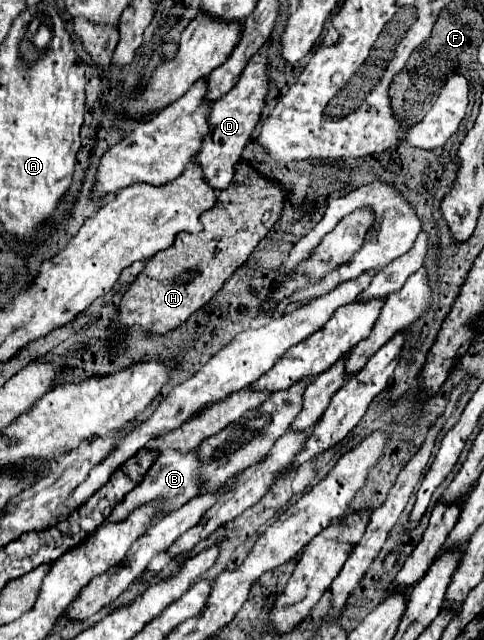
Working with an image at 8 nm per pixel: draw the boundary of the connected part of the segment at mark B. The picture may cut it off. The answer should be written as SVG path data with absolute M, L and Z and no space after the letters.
M195 449L189 451L189 453L179 453L179 451L163 451L155 463L149 467L149 471L145 473L143 481L125 495L125 499L111 511L111 515L107 517L105 523L119 523L119 519L127 519L131 515L131 511L135 511L137 507L143 507L151 501L157 501L159 503L159 515L167 515L179 507L183 507L189 499L193 499L197 495L197 489L199 489L199 471L203 469L203 463L199 463L199 457L195 455Z

